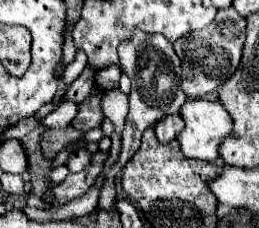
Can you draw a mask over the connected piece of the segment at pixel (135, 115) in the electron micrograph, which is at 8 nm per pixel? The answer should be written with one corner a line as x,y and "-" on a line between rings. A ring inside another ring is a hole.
137,34
133,42
121,42
119,60
123,72
131,78
131,94
129,94
129,114
125,122
125,130
121,134
121,150
113,164
113,168
105,174
105,182
99,192
99,208
113,212
115,210
115,178
121,168
129,162
129,158
139,150
143,132
149,126
155,126
161,118
169,114
179,114
187,96
181,90
181,60
177,58
173,44
161,34

